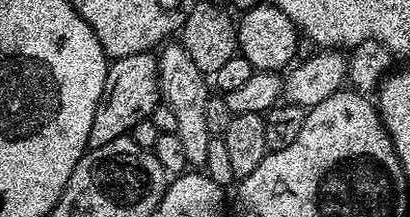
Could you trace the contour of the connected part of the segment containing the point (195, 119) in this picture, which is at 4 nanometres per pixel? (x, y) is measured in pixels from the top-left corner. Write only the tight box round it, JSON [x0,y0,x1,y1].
[158,42,212,165]

